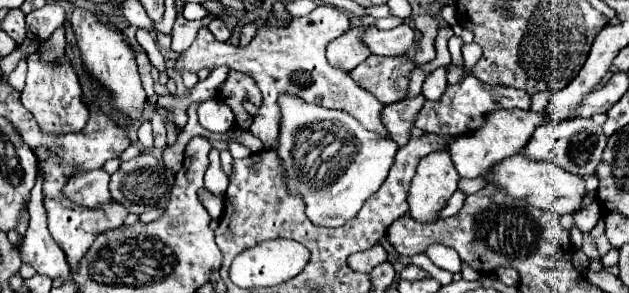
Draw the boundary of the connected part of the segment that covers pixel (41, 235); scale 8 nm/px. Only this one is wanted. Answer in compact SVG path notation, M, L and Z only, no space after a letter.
M38 171L36 185L32 189L30 201L30 229L24 235L24 243L20 245L20 259L36 269L40 275L48 277L68 277L68 263L64 259L64 251L56 245L46 227L46 211L42 205L42 173Z

